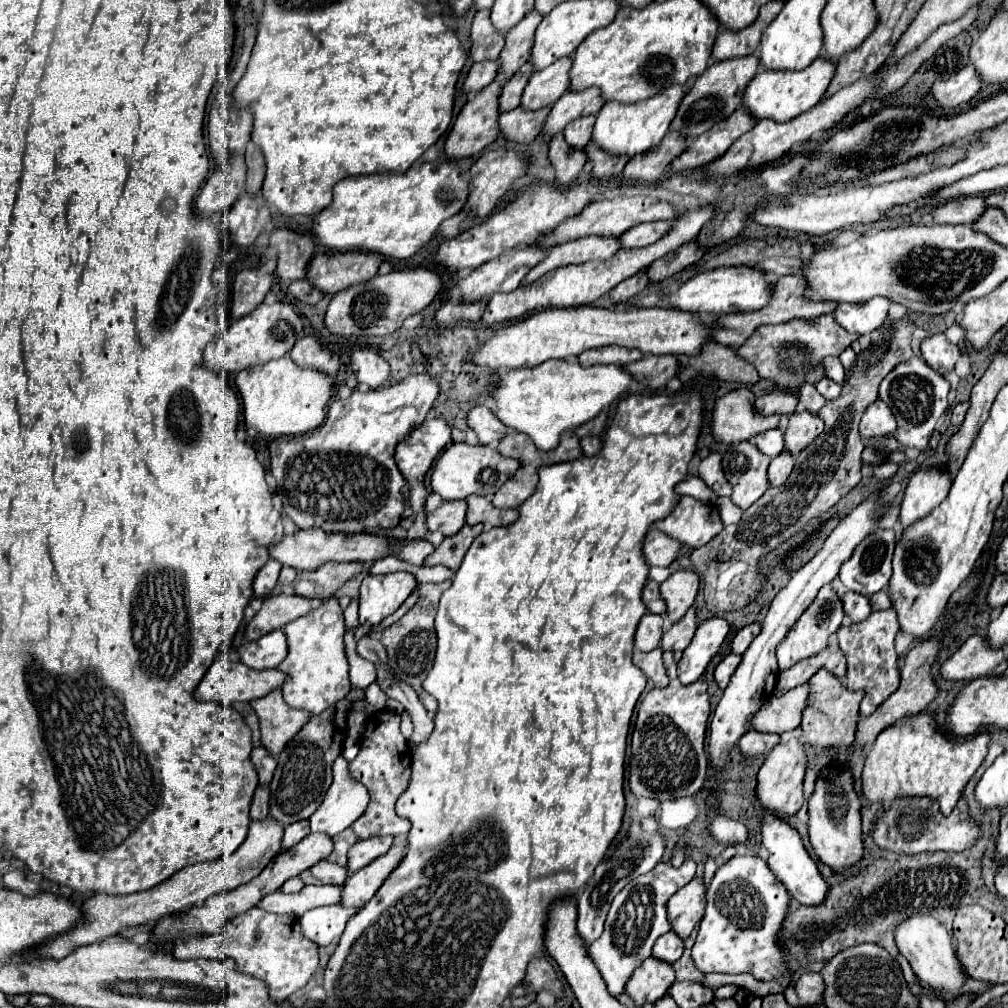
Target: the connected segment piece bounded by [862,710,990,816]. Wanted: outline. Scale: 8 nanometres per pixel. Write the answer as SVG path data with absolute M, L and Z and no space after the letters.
M924 710L888 726L872 744L862 772L862 790L870 802L890 804L898 796L928 796L940 802L942 814L950 814L988 752L988 732L954 740L938 732L934 712Z

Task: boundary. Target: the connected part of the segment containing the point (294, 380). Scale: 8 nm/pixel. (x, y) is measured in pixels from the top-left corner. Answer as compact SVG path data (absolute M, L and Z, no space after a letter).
M286 354L262 366L242 370L236 376L236 386L244 402L246 426L256 428L266 436L286 436L310 432L324 422L334 380L320 370L296 366Z

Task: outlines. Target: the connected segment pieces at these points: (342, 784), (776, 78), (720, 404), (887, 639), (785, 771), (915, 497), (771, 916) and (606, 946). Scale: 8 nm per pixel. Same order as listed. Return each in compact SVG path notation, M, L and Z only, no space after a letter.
M344 756L334 760L334 782L328 788L320 808L310 816L312 832L324 832L336 836L350 828L366 810L368 792L356 782L348 772L348 762Z
M818 56L808 68L804 68L802 72L758 72L746 92L744 92L744 106L752 112L754 118L762 120L762 118L772 118L778 122L788 122L792 118L796 118L798 114L814 108L820 100L822 94L826 94L828 84L832 82L836 72L836 62L828 60L824 56Z
M742 386L716 400L712 420L714 420L716 440L732 444L732 442L750 440L760 432L778 428L780 414L762 416L754 408L754 394Z
M894 608L872 612L864 622L840 626L836 636L840 650L848 660L846 672L846 688L850 690L864 690L866 696L860 702L860 716L870 716L892 692L896 692L900 684L900 670L898 670L898 654L894 650L894 636L900 630L898 618Z
M798 738L780 742L774 746L774 750L766 756L766 760L758 772L758 798L766 810L784 814L784 816L792 816L802 808L802 804L804 804L802 784L804 784L806 762L808 760L806 760L804 744Z
M920 468L908 482L904 502L900 508L900 522L902 528L920 520L920 516L928 514L936 508L950 490L952 478L948 468Z
M754 854L730 858L716 870L706 900L706 914L692 948L692 960L698 970L704 974L750 972L758 980L774 980L790 974L784 964L782 946L778 944L778 928L782 926L782 916L786 916L790 894L762 858Z
M692 858L684 860L684 864L680 868L674 868L670 862L660 862L654 868L654 872L648 872L646 876L640 876L640 878L628 882L624 886L624 890L614 898L602 936L598 940L594 940L588 948L588 954L594 960L596 968L600 970L606 986L608 986L608 992L612 996L618 996L624 992L624 986L626 986L628 978L632 976L632 972L652 954L654 942L662 934L672 930L672 924L666 914L666 902L670 900L672 894L676 894L680 888L684 888L694 878L694 874L696 874L696 862Z

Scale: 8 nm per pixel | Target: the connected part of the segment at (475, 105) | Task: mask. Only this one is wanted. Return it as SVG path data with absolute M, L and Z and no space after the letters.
M492 82L486 88L482 88L472 100L466 102L466 106L462 108L462 112L458 114L446 144L444 144L444 152L450 160L458 160L458 158L470 158L474 154L480 154L486 146L490 146L498 136L500 136L500 124L498 124L498 116L500 116L500 82Z

